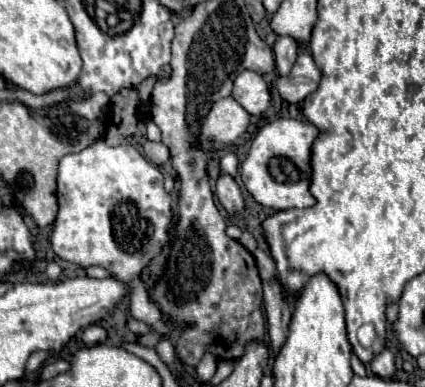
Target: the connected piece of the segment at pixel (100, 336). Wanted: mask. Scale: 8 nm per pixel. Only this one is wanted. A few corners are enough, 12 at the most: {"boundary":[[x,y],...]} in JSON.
{"boundary":[[91,325],[81,333],[85,345],[97,345],[107,339],[101,325]]}

